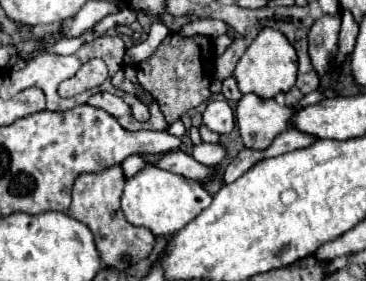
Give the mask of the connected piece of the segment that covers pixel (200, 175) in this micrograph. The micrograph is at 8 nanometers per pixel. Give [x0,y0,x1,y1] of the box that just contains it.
[155,151,213,181]

